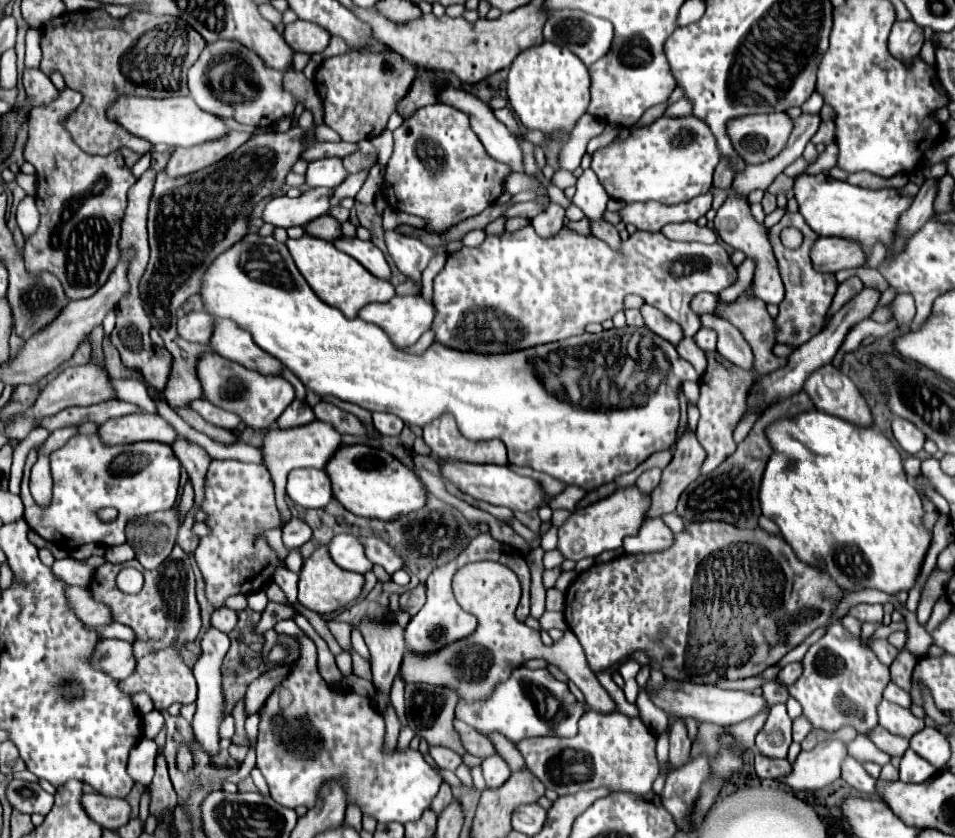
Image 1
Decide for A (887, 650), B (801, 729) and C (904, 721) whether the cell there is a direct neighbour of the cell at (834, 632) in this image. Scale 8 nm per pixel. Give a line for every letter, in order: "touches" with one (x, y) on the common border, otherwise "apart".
A: touches (878, 658)
B: touches (808, 719)
C: touches (877, 712)

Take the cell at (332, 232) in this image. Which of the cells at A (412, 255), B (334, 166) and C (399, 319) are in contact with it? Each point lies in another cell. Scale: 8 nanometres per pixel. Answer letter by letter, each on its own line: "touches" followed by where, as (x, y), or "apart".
A: apart
B: apart
C: apart

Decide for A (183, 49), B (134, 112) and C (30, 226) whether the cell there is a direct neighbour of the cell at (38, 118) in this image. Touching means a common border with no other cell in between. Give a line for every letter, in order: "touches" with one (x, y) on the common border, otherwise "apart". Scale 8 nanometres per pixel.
A: touches (71, 135)
B: apart
C: touches (38, 217)

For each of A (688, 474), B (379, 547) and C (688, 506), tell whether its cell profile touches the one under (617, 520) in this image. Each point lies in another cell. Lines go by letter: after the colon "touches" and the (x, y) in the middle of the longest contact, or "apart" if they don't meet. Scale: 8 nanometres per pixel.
A: touches (648, 506)
B: apart
C: apart

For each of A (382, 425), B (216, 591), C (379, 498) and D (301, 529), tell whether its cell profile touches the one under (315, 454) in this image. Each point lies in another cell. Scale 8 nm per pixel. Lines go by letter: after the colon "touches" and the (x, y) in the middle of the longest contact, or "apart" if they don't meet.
A: apart
B: touches (271, 476)
C: touches (331, 456)
D: apart

